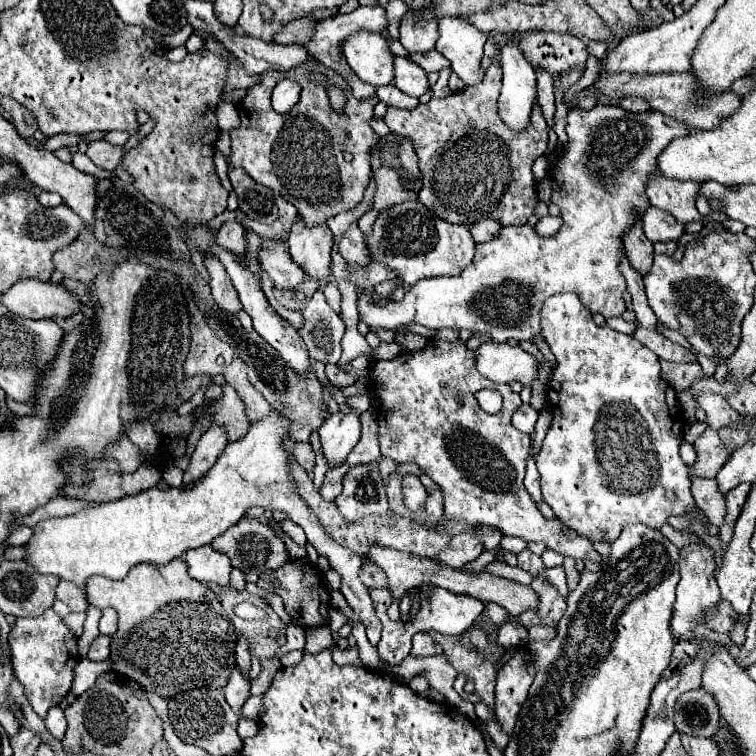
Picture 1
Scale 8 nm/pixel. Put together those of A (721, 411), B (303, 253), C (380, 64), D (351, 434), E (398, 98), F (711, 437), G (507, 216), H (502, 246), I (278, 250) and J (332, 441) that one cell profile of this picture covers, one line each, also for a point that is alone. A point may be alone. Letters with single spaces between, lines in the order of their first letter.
A
B
C
D J
E
F
G
H
I

